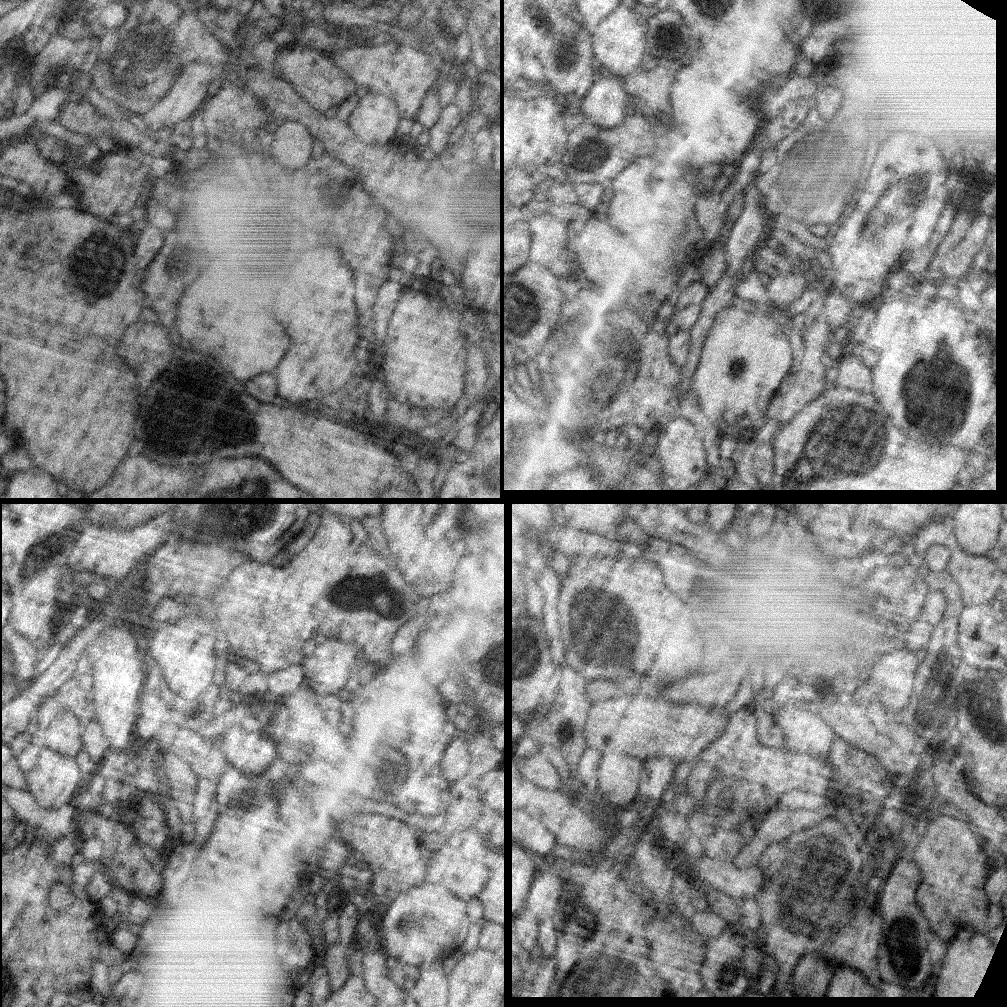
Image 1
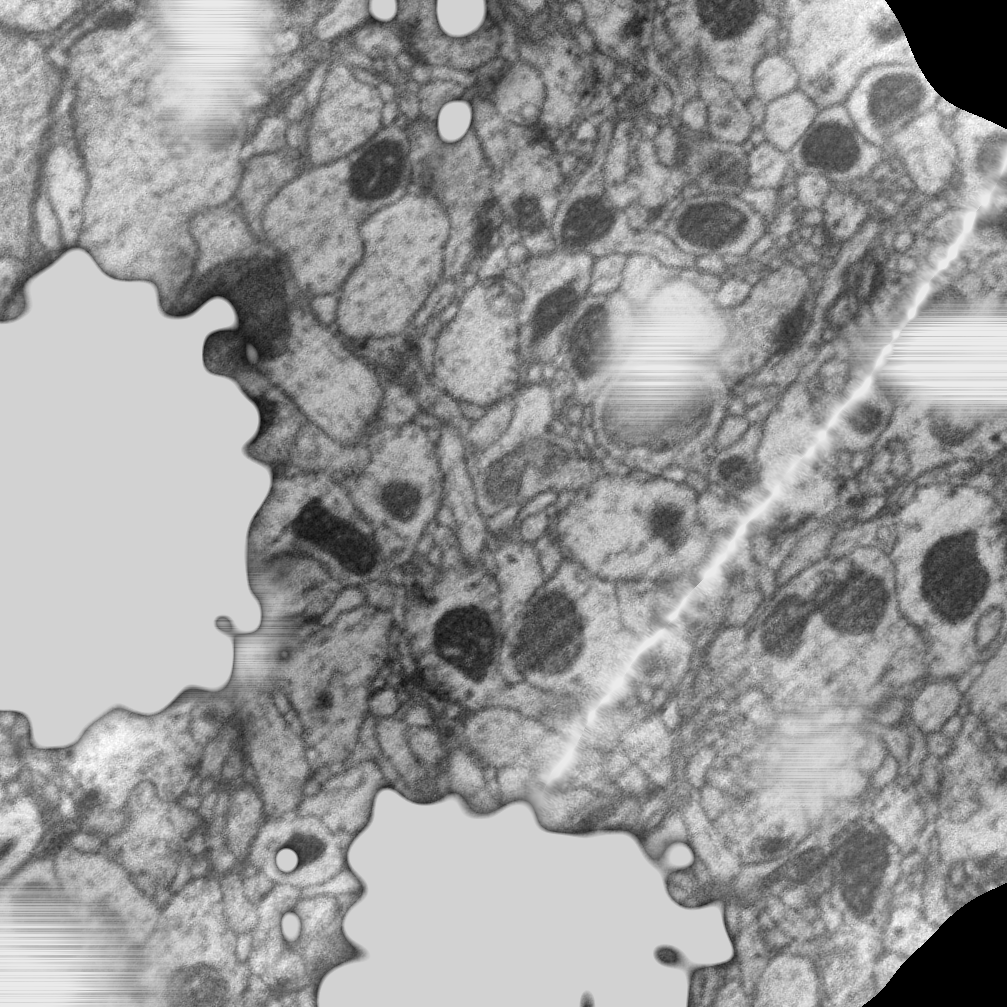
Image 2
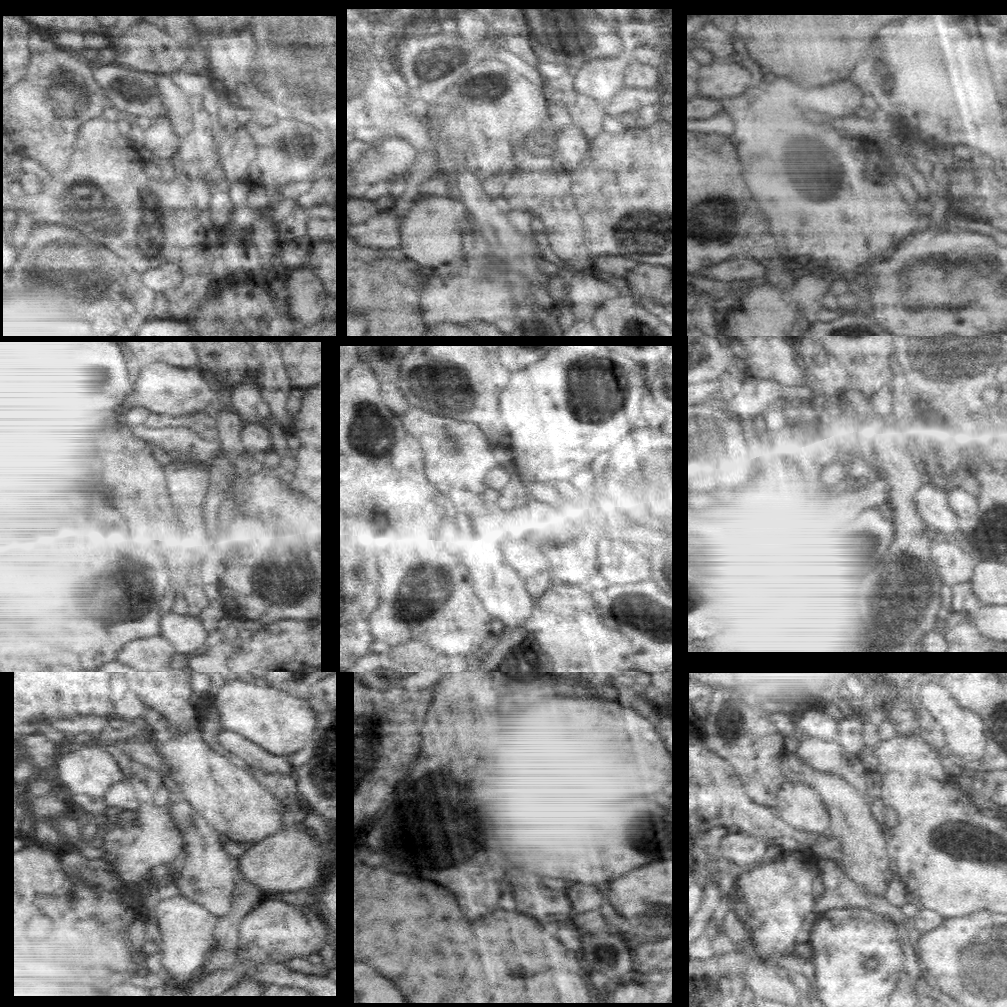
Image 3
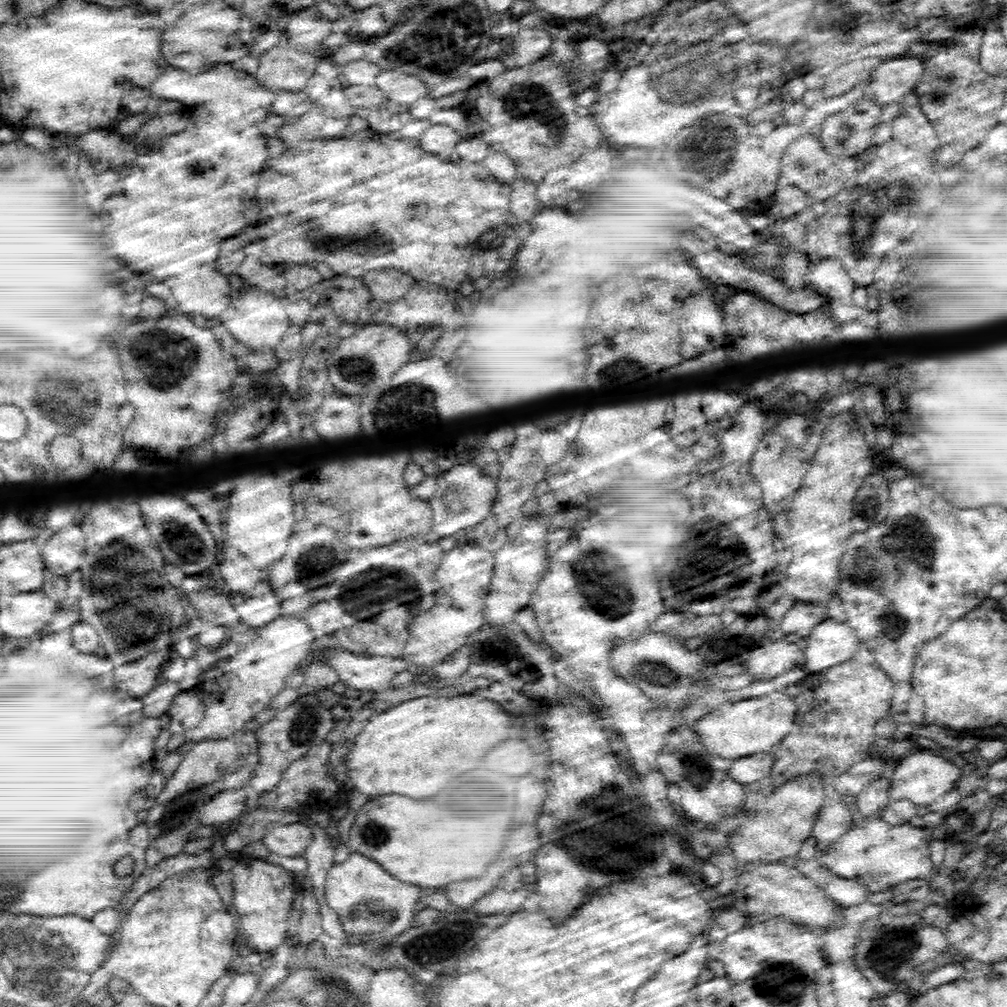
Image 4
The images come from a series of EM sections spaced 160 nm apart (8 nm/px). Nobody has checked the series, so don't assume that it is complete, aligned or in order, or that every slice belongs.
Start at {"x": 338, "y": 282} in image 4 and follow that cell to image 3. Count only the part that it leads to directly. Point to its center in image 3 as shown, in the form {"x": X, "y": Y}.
{"x": 651, "y": 281}

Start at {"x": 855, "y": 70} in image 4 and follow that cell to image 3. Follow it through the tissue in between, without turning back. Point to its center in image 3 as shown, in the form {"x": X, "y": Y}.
{"x": 179, "y": 110}

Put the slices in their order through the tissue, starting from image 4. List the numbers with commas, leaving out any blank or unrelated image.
4, 3, 2, 1

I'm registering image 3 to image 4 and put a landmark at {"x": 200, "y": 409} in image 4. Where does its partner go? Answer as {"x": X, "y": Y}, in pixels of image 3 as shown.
{"x": 819, "y": 355}

